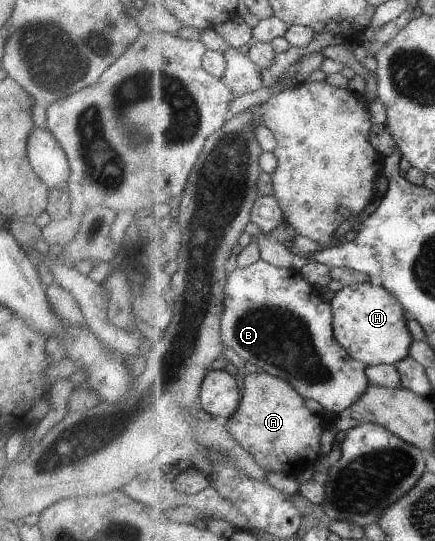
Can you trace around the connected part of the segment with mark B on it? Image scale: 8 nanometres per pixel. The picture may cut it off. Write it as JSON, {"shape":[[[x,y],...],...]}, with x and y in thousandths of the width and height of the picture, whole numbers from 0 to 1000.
{"shape":[[[595,479],[556,497],[538,495],[522,506],[522,516],[520,575],[508,593],[508,614],[517,638],[552,662],[669,706],[690,730],[726,739],[768,767],[791,762],[841,726],[853,712],[844,675],[811,662],[772,627],[761,558],[743,549],[733,530],[699,516],[694,501],[639,494]]]}

